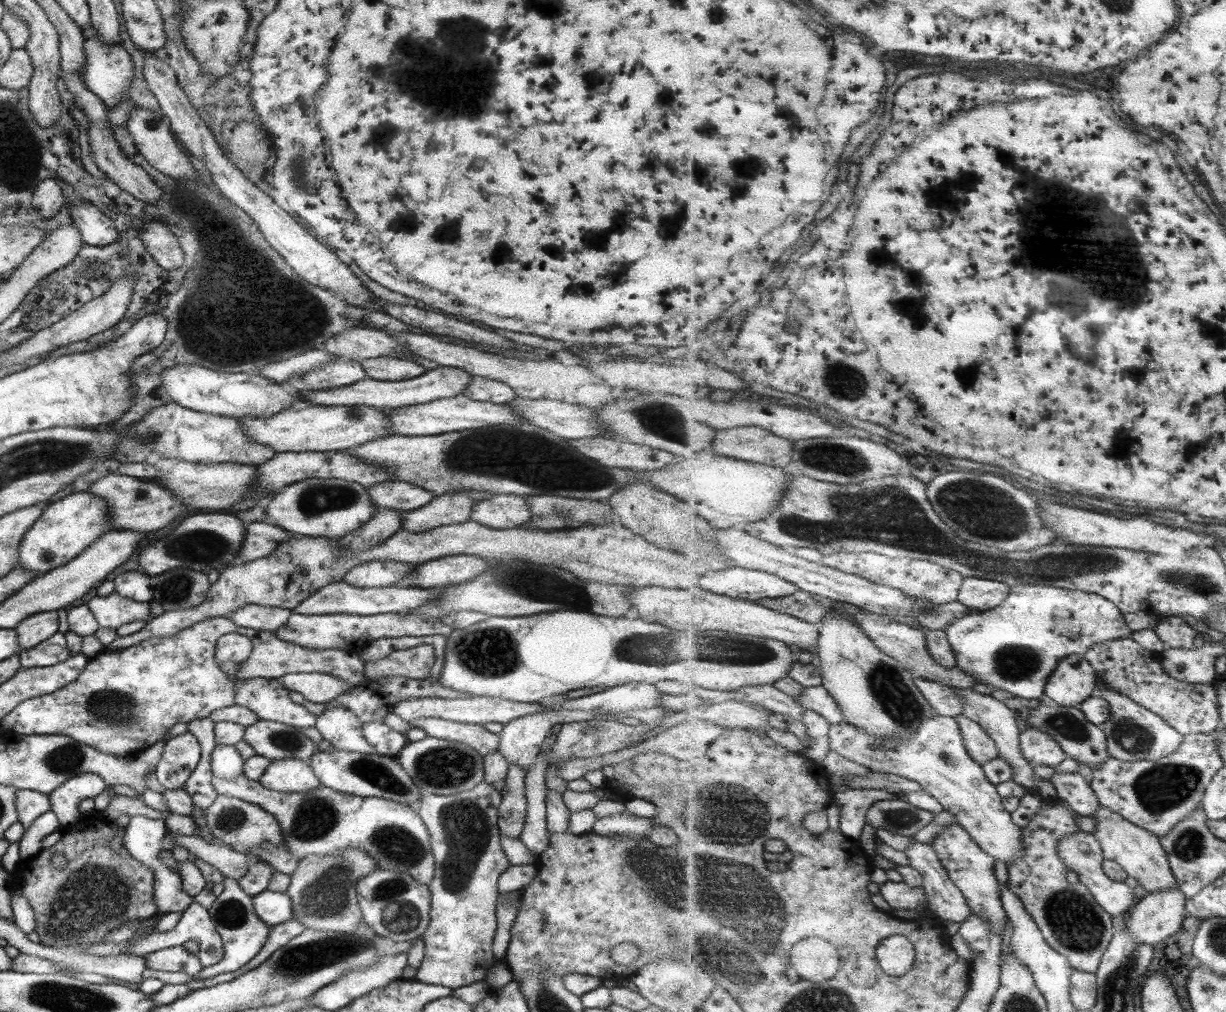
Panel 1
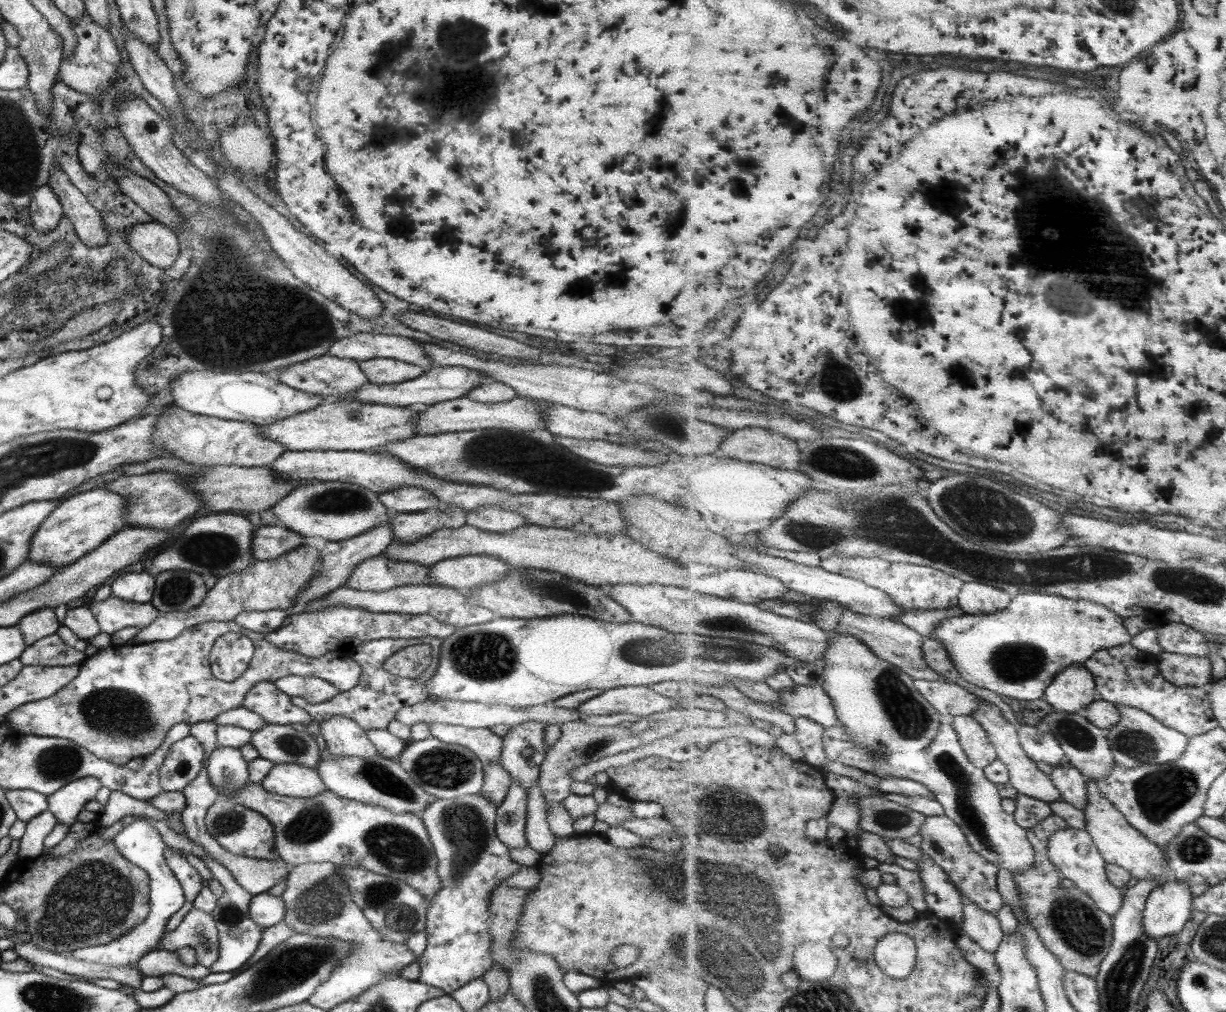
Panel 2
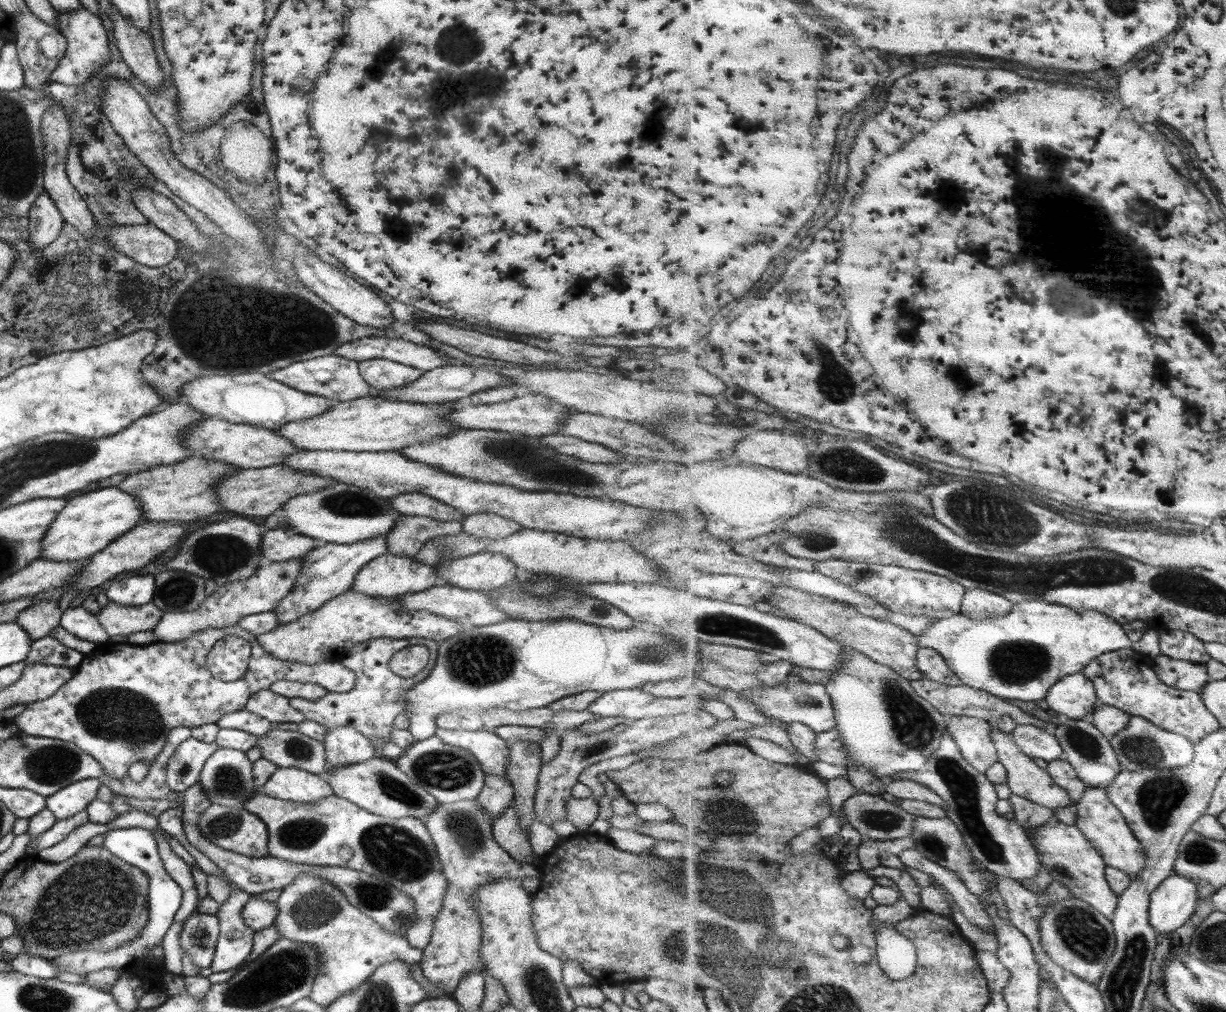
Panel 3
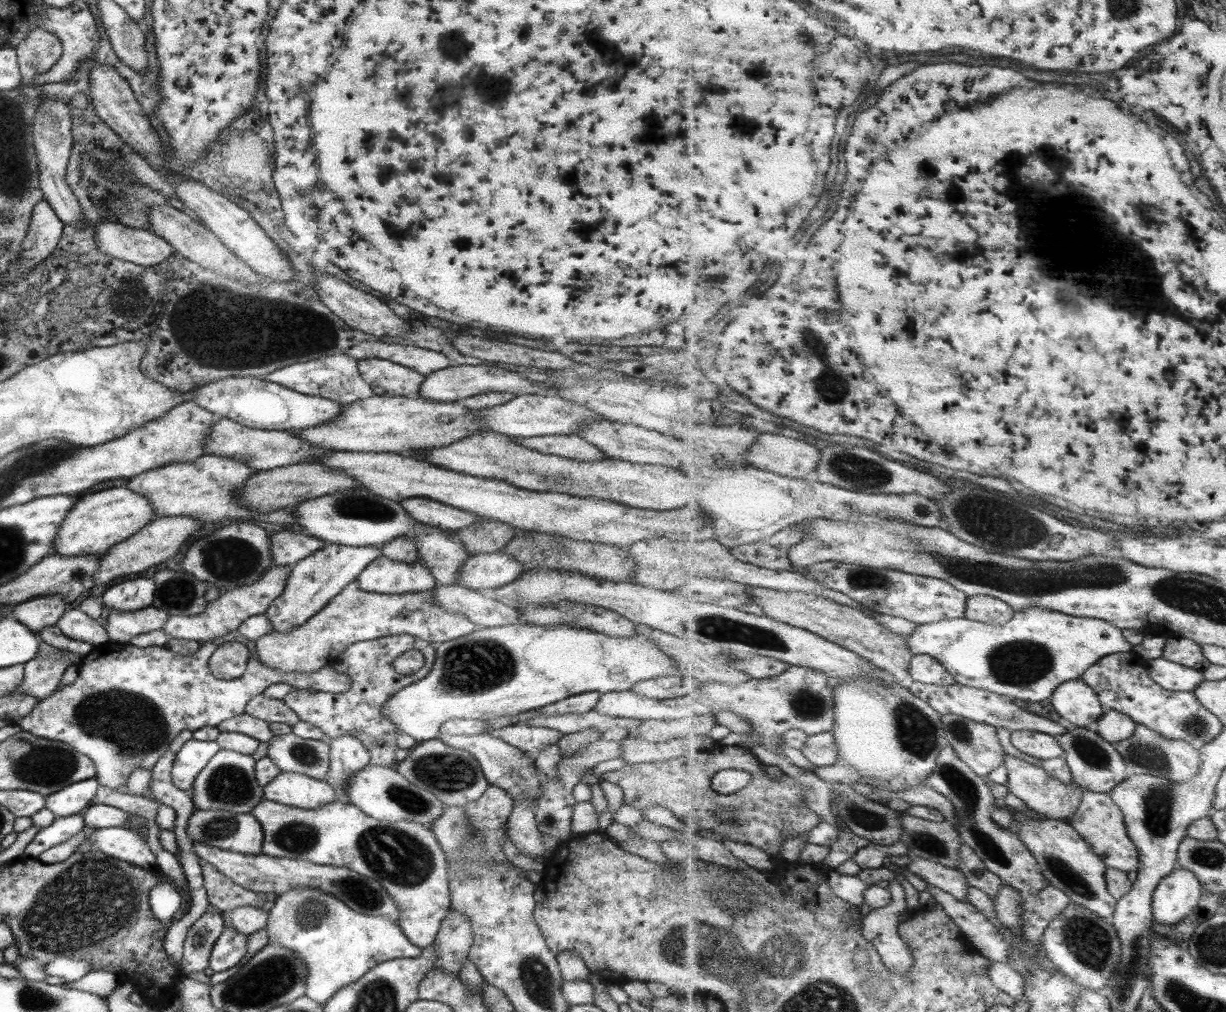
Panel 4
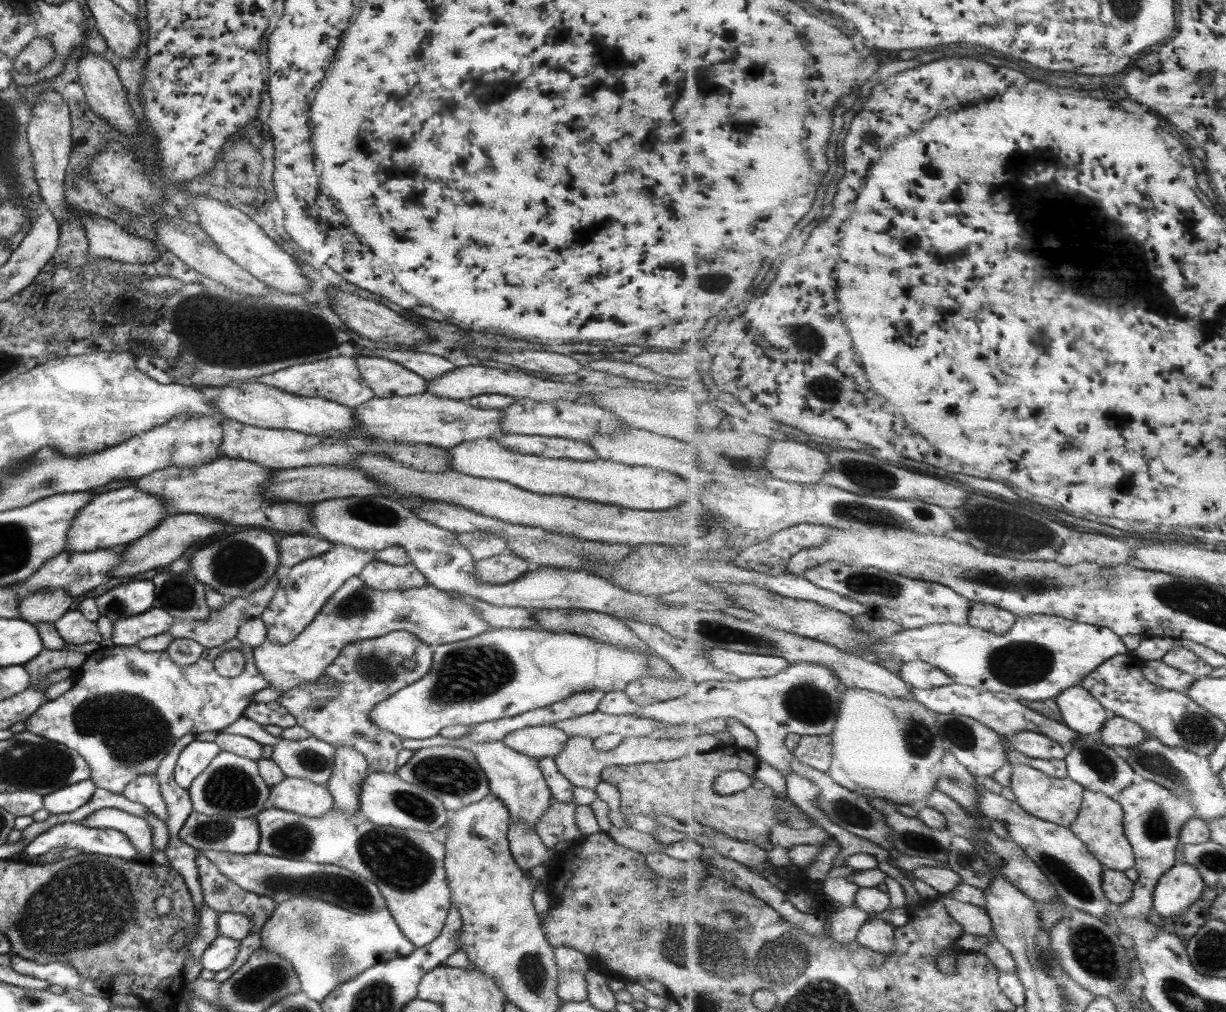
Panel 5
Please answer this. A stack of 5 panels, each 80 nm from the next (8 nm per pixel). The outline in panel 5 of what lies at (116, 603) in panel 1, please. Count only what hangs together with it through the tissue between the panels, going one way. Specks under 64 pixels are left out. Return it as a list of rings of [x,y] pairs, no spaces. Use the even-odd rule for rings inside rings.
[[[151,607],[143,614],[120,618],[113,622],[109,642],[115,646],[136,646],[144,638],[167,633],[174,621],[165,610]]]

